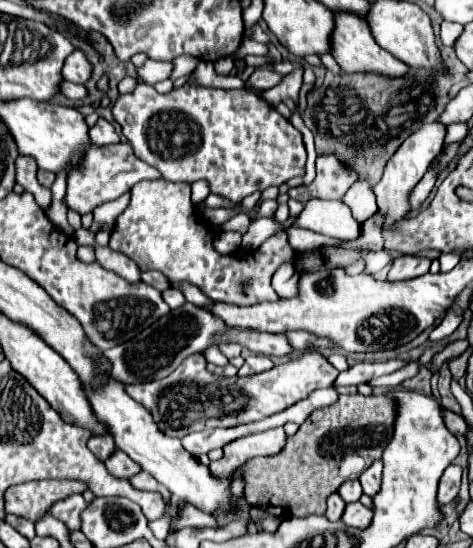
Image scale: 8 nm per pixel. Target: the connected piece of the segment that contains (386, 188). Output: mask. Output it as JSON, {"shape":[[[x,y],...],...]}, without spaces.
{"shape":[[[440,121],[424,123],[416,133],[410,133],[404,139],[404,143],[398,147],[398,151],[388,159],[382,179],[374,185],[378,207],[384,209],[386,215],[388,215],[384,225],[392,225],[392,223],[406,217],[406,213],[408,213],[408,193],[422,179],[422,175],[426,173],[432,159],[442,151],[444,139],[446,139],[446,125],[444,123],[440,123]]]}

